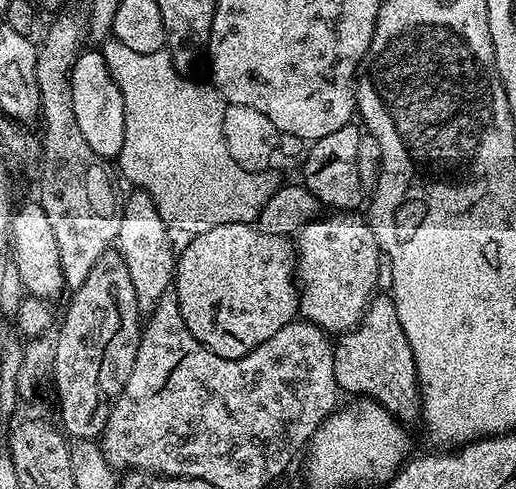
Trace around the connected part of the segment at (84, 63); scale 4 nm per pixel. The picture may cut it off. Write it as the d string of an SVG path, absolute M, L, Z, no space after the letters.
M101 51L79 52L70 71L72 86L72 111L76 114L76 126L84 134L88 146L103 158L117 158L124 146L124 98L104 62Z

